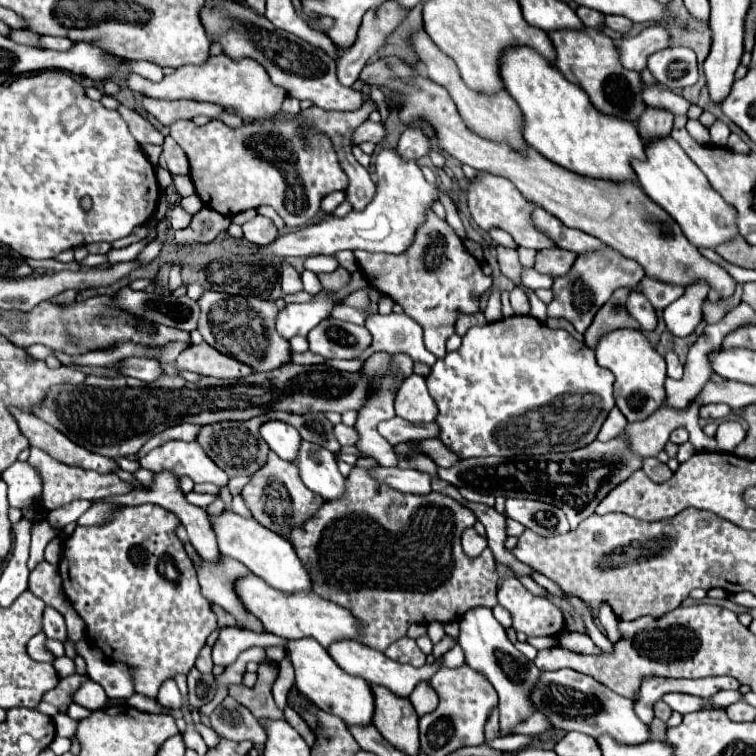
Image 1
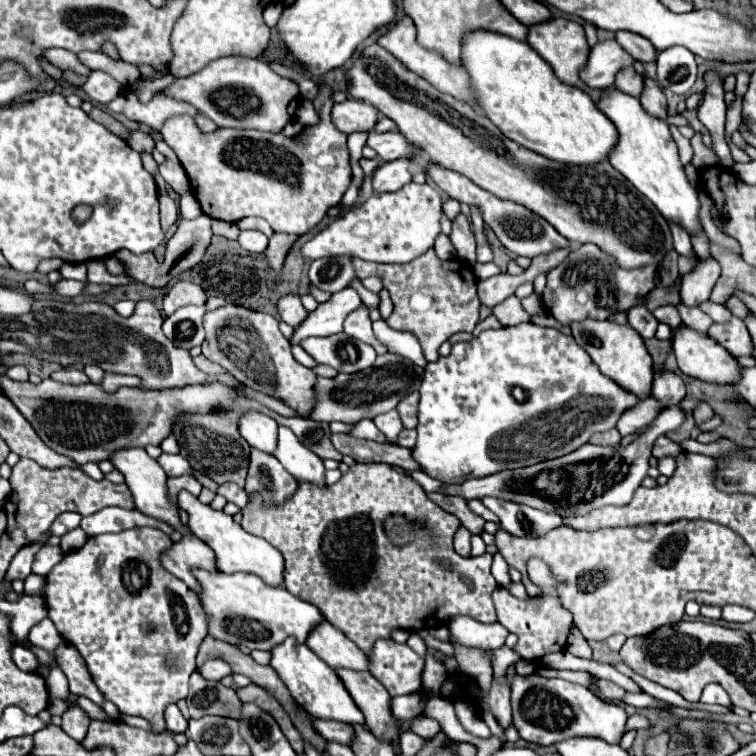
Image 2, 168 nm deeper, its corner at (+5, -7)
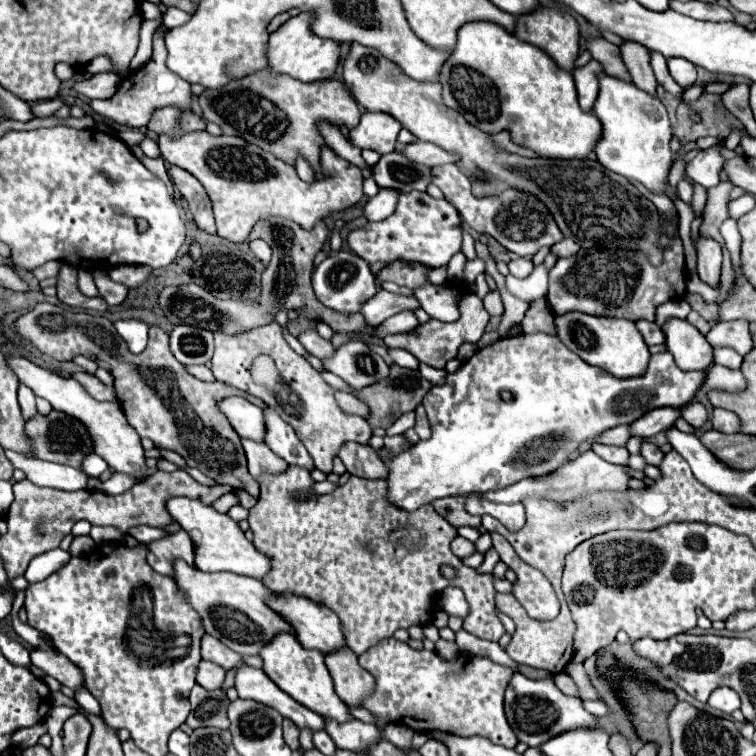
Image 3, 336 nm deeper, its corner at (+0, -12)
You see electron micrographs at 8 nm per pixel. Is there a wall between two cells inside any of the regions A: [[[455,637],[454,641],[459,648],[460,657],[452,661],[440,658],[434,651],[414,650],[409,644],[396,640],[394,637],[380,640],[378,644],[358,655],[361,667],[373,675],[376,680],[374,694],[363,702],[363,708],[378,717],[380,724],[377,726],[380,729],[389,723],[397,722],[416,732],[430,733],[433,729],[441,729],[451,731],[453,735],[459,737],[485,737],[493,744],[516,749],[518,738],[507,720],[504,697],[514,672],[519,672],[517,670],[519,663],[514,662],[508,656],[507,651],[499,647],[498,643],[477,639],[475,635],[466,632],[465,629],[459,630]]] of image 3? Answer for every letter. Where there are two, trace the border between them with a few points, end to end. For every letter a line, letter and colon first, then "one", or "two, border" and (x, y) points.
A: two, border (460, 653), (488, 657), (492, 661), (504, 664), (514, 671)

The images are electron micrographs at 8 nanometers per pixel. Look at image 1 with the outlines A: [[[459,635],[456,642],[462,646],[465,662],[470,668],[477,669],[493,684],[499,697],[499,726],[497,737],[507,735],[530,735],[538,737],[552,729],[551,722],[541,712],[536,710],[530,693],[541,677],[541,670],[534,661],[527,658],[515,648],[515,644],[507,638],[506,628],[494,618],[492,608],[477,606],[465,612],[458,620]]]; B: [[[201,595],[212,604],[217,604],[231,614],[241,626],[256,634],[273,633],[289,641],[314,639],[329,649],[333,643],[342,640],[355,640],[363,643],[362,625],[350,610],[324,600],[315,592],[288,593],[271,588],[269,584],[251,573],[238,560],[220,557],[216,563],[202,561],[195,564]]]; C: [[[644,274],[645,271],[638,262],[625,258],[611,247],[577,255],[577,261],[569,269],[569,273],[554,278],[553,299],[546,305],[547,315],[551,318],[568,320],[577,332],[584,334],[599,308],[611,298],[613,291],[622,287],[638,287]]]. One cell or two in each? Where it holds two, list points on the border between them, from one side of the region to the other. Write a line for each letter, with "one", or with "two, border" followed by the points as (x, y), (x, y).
A: two, border (536, 711), (512, 729), (500, 731)
B: two, border (251, 573), (244, 575), (233, 589), (244, 607), (257, 618), (266, 631)
C: one

